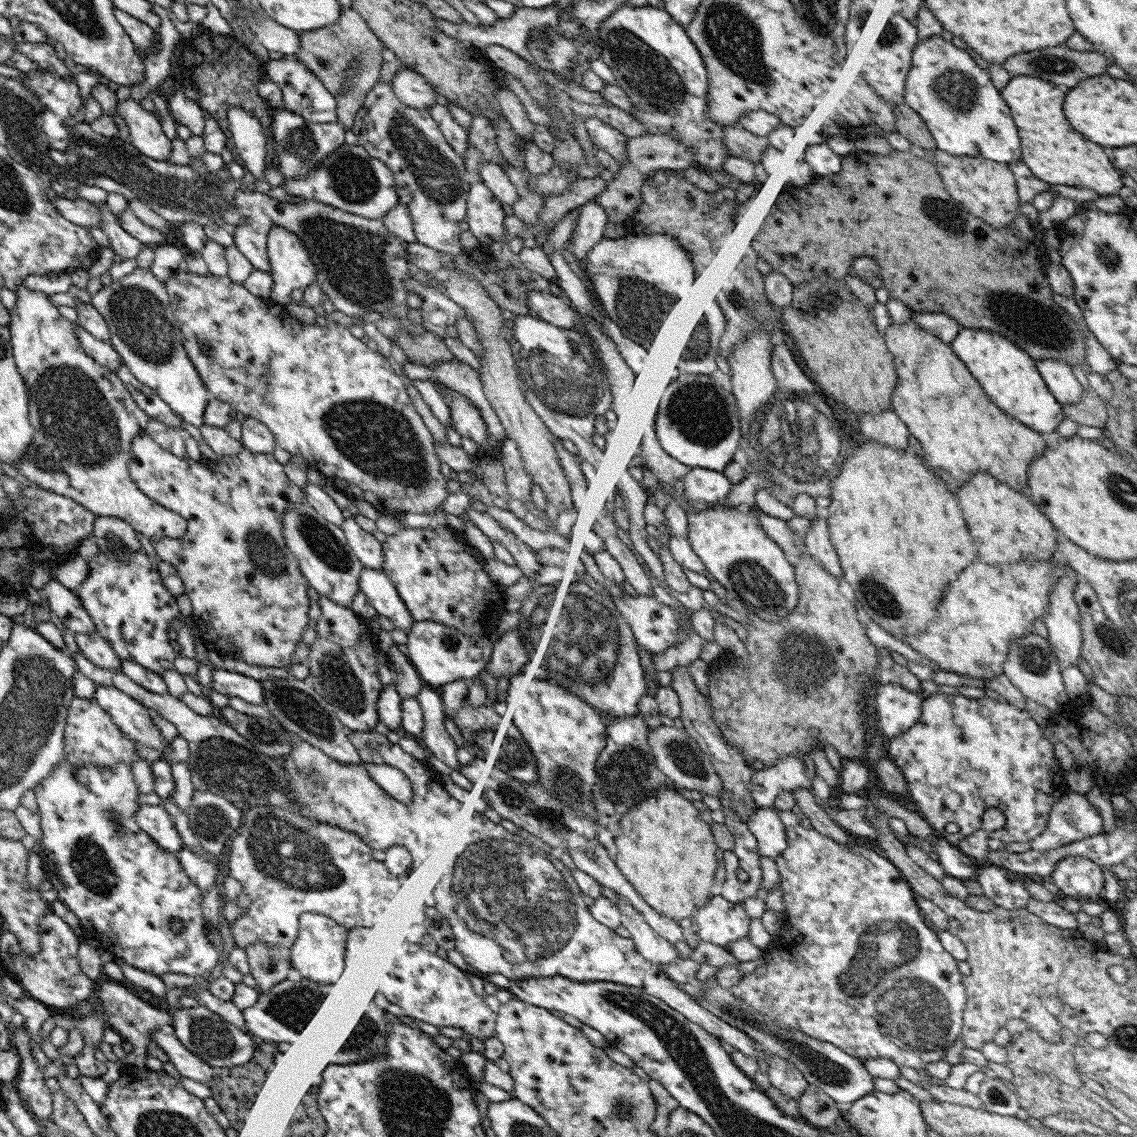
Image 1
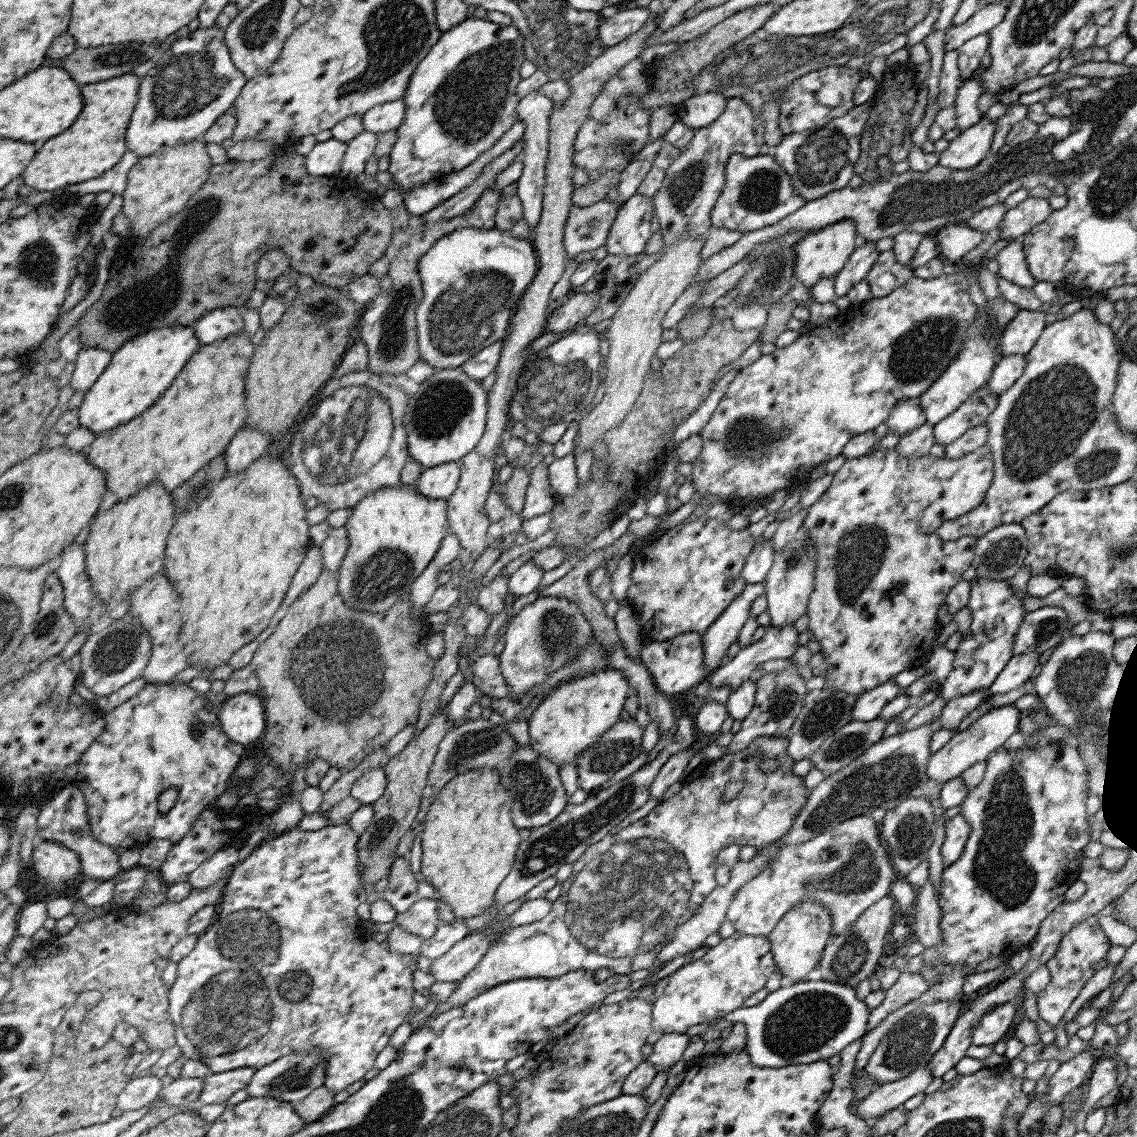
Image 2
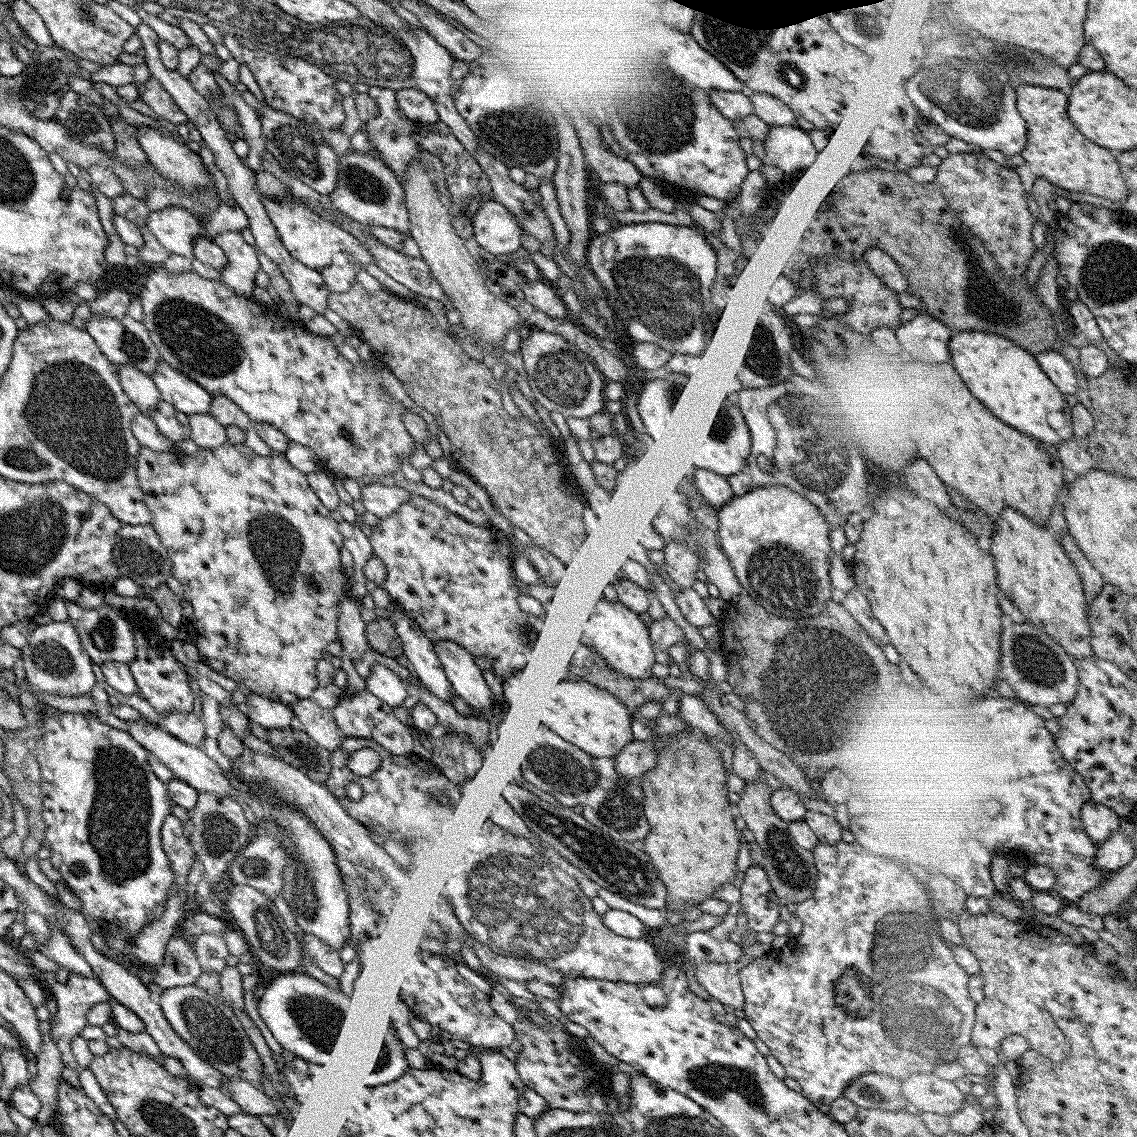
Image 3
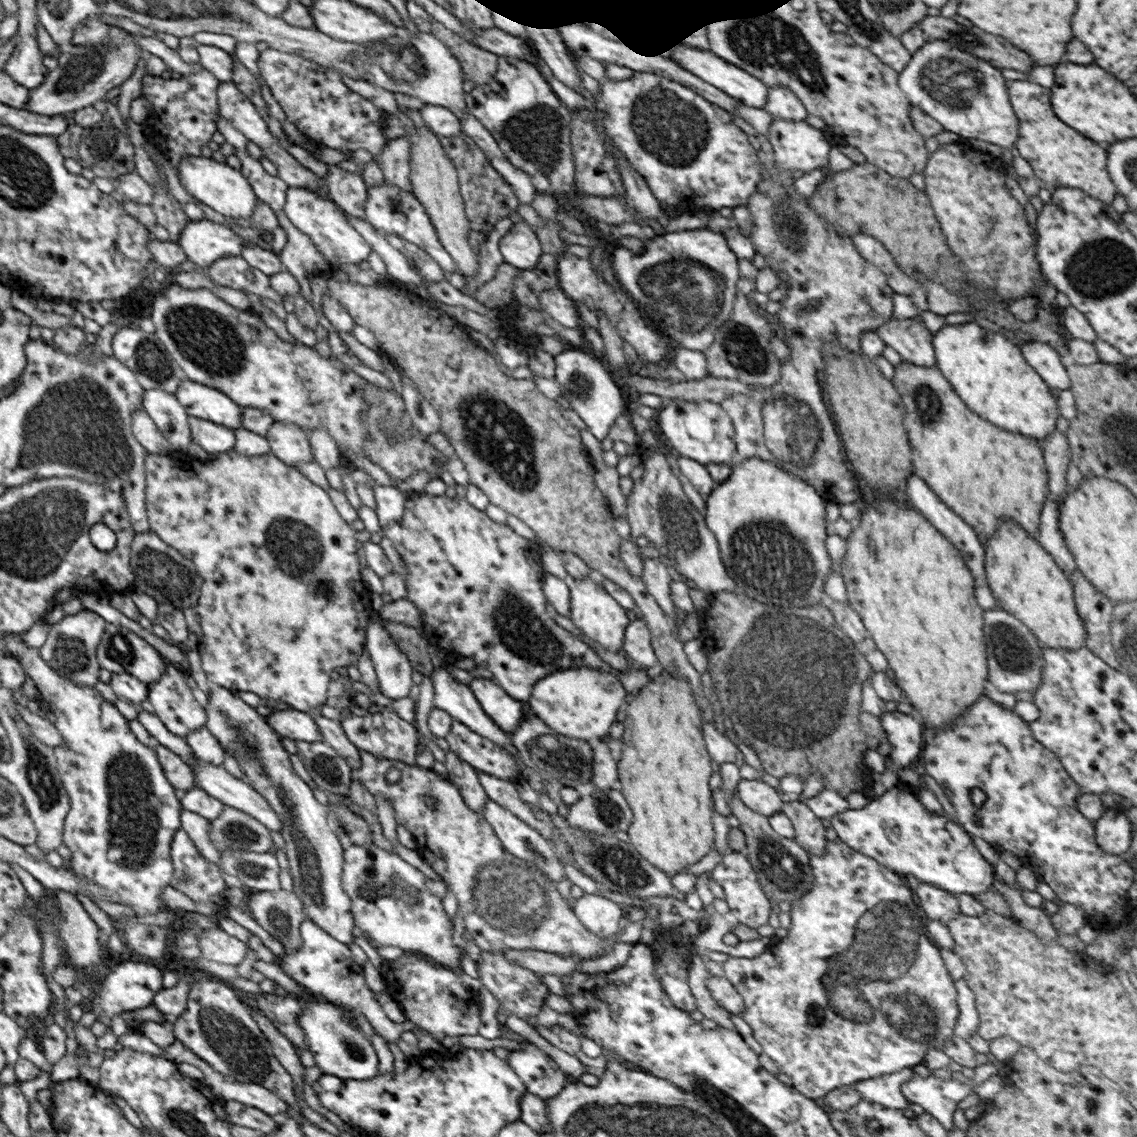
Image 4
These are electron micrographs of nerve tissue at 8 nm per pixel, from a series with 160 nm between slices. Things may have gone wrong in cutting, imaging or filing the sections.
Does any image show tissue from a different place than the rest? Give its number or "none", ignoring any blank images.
none

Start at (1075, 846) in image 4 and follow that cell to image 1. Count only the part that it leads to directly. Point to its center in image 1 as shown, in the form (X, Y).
(968, 754)

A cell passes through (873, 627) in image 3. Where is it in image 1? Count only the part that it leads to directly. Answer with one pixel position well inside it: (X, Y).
(818, 544)

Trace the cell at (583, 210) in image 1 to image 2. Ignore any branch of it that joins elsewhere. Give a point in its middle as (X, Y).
(534, 109)

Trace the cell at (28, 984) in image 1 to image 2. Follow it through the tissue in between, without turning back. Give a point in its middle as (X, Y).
(1072, 966)

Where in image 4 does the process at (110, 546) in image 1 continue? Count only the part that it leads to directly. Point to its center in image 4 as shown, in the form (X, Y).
(168, 575)

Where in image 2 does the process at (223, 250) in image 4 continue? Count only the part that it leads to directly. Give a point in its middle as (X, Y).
(954, 242)

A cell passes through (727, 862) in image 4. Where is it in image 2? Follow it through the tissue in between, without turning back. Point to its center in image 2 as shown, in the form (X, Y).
(400, 895)

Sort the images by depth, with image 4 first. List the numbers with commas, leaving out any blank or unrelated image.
4, 3, 2, 1

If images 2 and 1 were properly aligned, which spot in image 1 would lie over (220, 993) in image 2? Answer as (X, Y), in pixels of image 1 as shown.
(919, 994)

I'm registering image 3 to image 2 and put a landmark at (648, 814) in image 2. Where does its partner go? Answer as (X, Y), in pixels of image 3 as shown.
(501, 821)

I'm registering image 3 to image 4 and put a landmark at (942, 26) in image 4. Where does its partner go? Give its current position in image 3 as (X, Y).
(956, 34)

